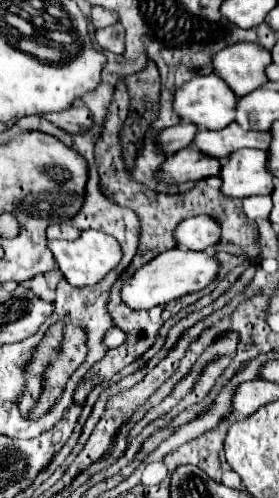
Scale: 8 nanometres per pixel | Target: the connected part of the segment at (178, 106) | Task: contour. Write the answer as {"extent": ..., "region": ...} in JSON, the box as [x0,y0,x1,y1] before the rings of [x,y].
{"extent":[172,74,236,130],"region":[[[216,74],[198,76],[184,82],[180,88],[176,88],[172,100],[174,112],[180,116],[180,120],[192,122],[198,128],[206,128],[206,130],[222,130],[224,126],[234,122],[234,104],[236,104],[236,94],[232,94],[226,82]]]}

